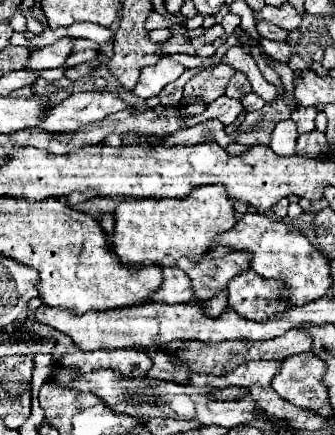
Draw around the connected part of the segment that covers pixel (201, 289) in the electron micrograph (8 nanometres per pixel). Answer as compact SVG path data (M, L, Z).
M232 251L222 259L202 259L194 265L188 259L178 259L176 267L182 269L192 279L196 299L206 301L218 291L226 289L228 281L234 275L250 267L250 253Z

